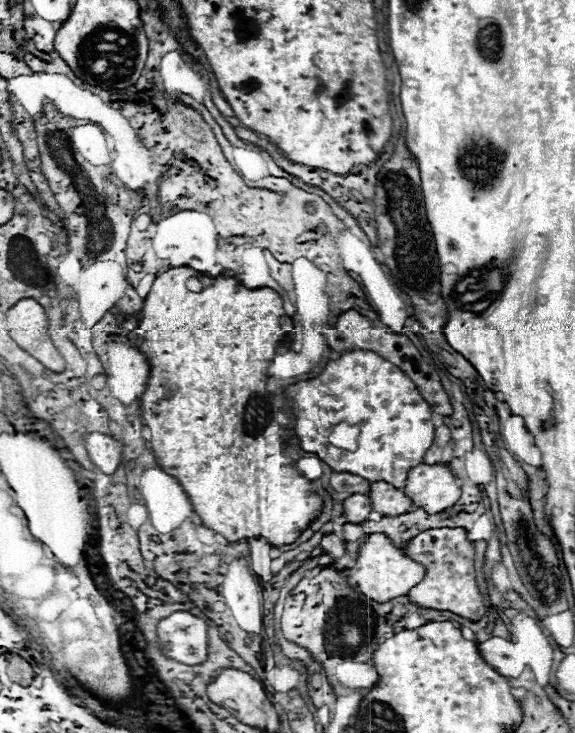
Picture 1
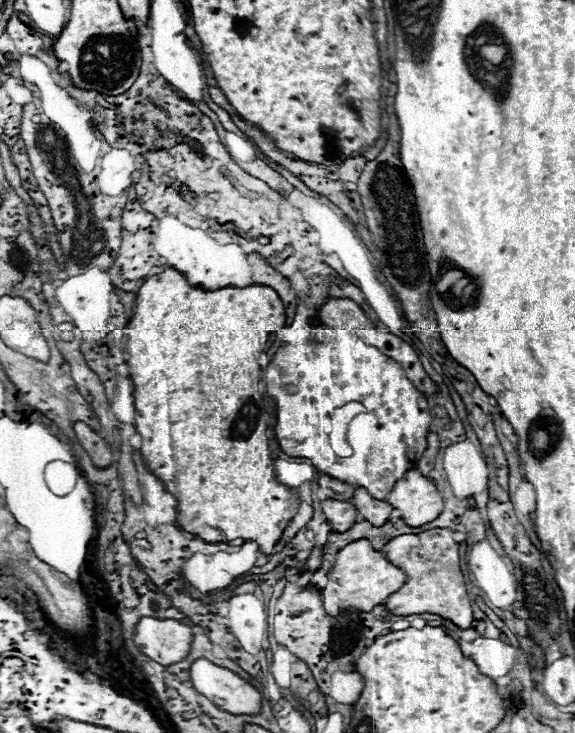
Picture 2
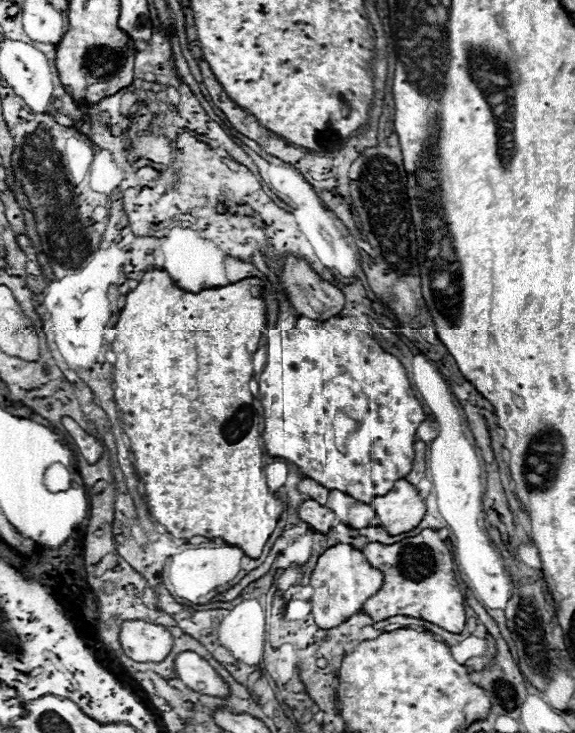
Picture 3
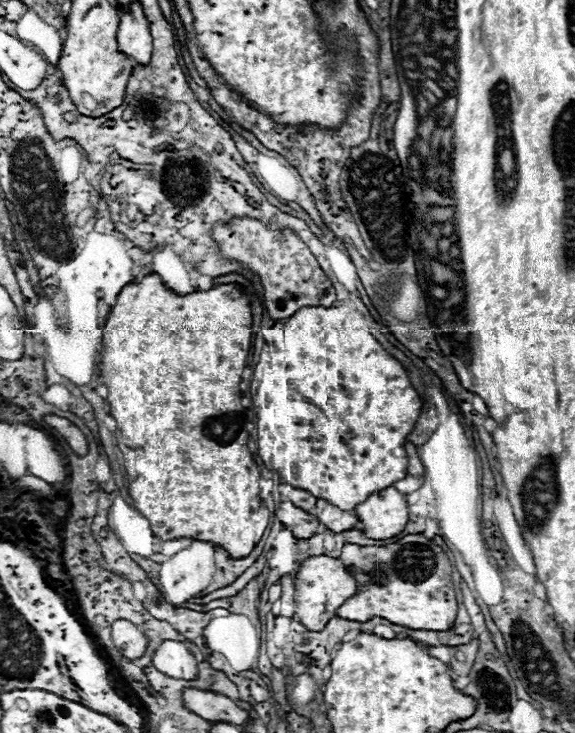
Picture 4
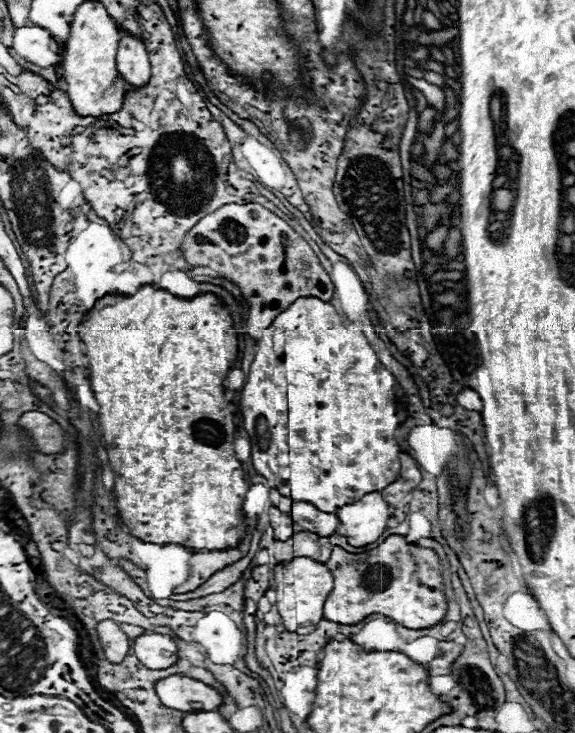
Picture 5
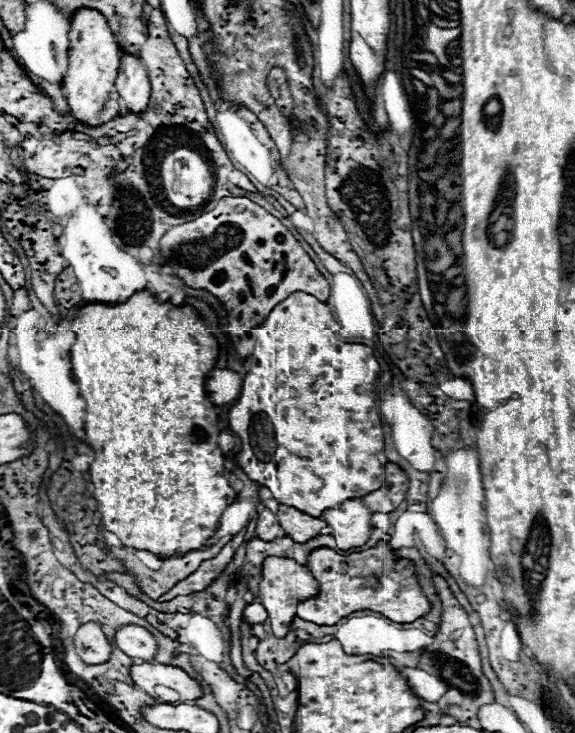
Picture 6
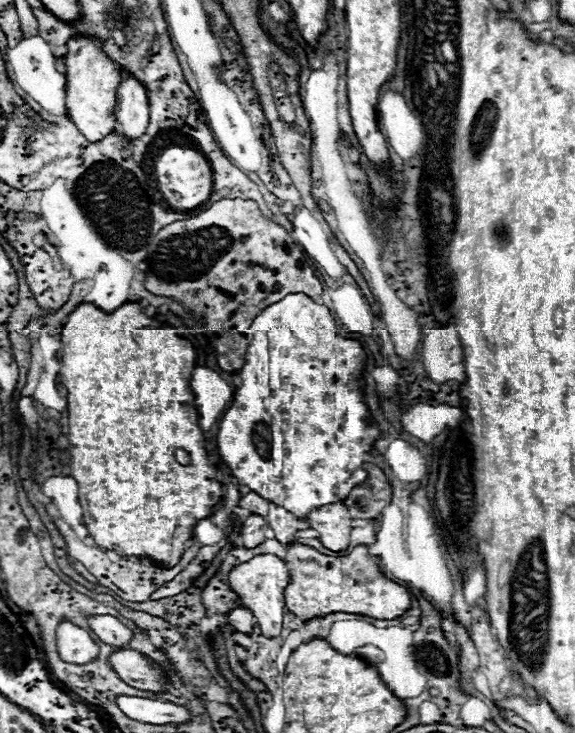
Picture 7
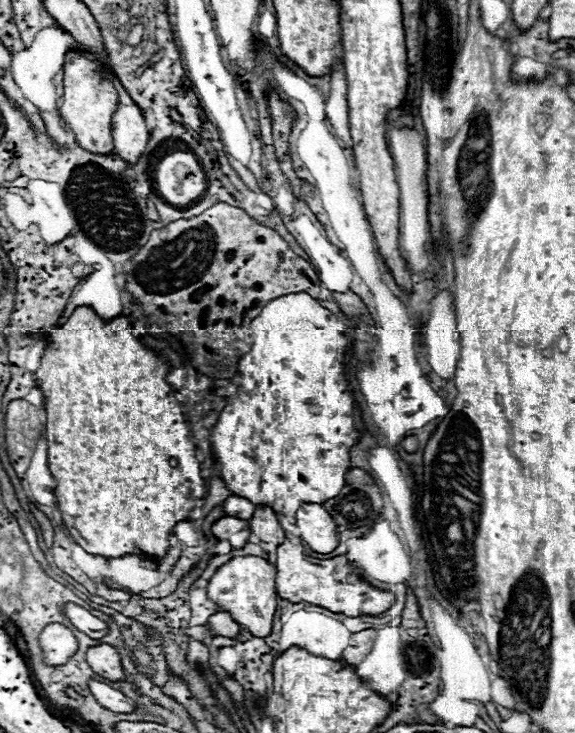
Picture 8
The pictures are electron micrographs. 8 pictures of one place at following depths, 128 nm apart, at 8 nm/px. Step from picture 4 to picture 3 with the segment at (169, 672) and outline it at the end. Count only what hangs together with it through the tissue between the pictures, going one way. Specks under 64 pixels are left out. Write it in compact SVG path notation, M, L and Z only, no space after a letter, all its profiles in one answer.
M180 652L174 660L174 672L184 682L184 686L200 694L224 696L228 692L226 682L196 652Z

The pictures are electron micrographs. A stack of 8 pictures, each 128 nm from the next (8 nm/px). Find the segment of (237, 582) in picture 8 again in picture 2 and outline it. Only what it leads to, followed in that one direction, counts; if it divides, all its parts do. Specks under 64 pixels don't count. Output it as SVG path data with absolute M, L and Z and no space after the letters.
M354 540L336 552L334 566L328 572L328 584L322 588L322 604L328 616L338 616L338 612L370 612L374 606L382 604L392 592L396 592L406 580L406 574L392 566L378 550L370 546L368 540Z

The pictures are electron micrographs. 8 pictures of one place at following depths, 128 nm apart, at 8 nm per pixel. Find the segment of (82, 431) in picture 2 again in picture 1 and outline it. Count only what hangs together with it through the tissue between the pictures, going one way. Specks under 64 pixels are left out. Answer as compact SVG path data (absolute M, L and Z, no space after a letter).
M90 432L86 434L86 450L90 460L104 472L104 474L114 474L116 468L120 466L122 460L122 444L114 440L108 434L98 434Z

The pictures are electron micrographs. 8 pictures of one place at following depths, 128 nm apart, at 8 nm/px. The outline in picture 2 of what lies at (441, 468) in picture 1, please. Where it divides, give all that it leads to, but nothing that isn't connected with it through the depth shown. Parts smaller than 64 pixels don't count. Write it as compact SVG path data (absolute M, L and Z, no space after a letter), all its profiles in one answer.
M408 470L386 496L386 502L400 512L400 518L416 528L432 522L444 508L444 500L434 482L416 470Z

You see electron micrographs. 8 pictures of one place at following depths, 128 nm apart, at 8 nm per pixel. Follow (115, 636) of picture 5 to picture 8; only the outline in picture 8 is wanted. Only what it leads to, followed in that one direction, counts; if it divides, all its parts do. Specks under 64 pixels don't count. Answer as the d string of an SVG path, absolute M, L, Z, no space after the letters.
M62 624L44 626L44 630L38 636L38 642L40 642L42 654L44 654L44 662L48 666L64 664L78 648L74 634Z

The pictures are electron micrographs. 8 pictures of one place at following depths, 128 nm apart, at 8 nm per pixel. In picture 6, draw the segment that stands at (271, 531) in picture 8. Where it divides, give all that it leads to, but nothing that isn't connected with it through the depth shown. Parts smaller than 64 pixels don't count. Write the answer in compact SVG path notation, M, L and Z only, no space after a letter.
M286 504L278 506L276 518L278 518L278 524L284 530L284 534L288 538L292 538L294 542L308 542L310 538L318 536L318 532L326 526L324 520L308 516L292 506L286 506Z

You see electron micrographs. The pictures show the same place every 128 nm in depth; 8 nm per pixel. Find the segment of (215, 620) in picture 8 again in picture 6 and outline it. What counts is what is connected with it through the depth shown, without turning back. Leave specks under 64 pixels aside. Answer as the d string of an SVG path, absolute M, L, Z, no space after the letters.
M258 602L248 604L243 611L243 621L251 625L263 623L266 616L268 616L266 609Z

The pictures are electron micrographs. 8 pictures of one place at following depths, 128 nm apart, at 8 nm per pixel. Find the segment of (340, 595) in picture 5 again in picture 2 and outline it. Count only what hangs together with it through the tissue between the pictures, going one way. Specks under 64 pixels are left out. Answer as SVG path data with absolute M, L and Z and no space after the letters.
M434 528L420 534L404 534L380 550L390 564L400 568L408 580L404 582L404 588L396 590L388 600L384 600L384 606L388 612L396 616L408 616L408 614L438 614L458 628L466 630L472 626L472 600L466 592L464 574L460 570L460 556L458 556L458 542L452 538L452 530L448 528Z

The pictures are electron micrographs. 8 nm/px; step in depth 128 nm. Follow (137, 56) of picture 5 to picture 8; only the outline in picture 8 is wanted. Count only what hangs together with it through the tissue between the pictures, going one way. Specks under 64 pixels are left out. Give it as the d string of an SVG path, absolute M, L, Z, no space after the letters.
M118 104L116 116L112 116L112 140L116 156L128 164L138 162L148 144L148 128L136 104Z

